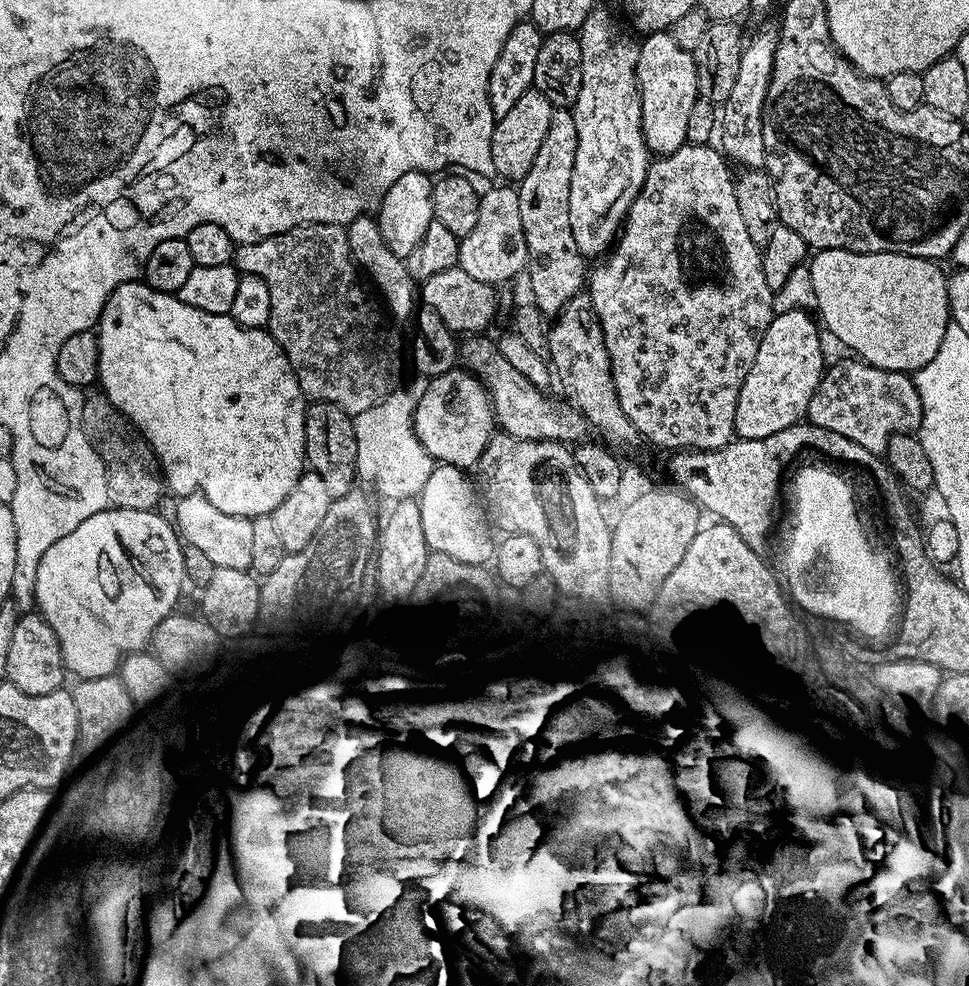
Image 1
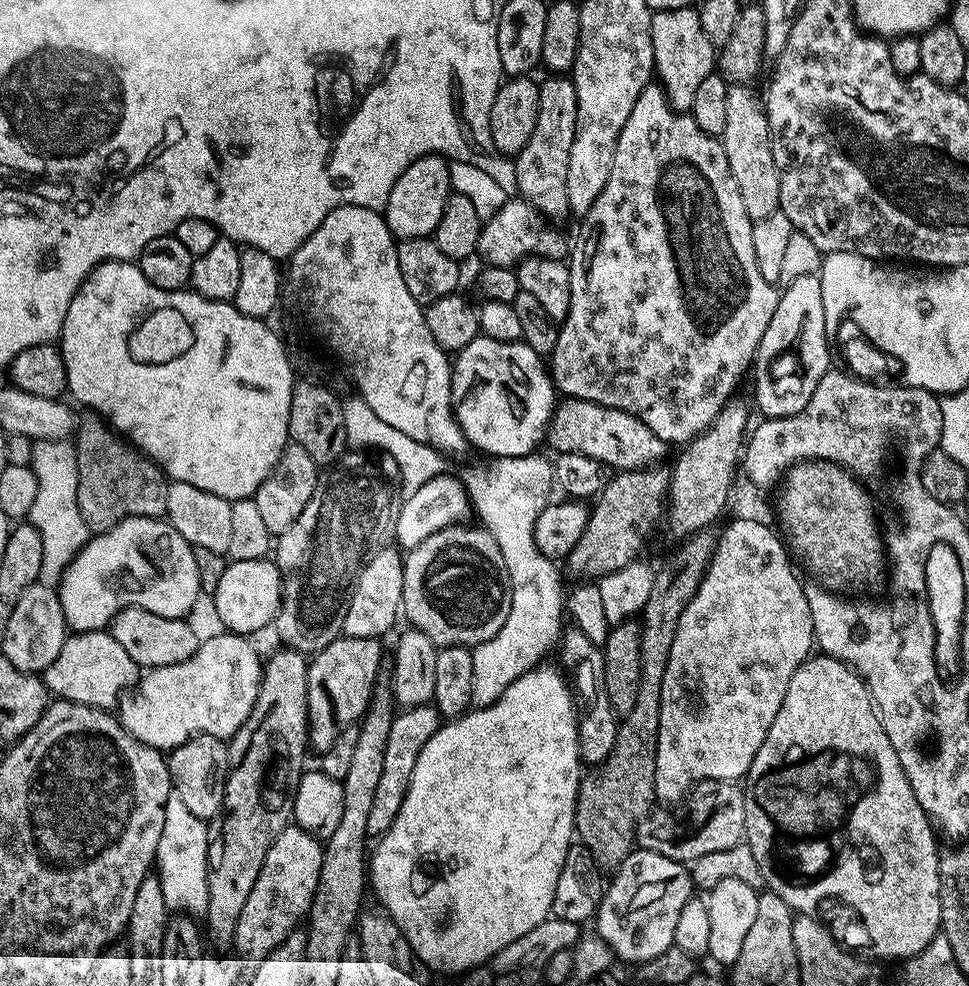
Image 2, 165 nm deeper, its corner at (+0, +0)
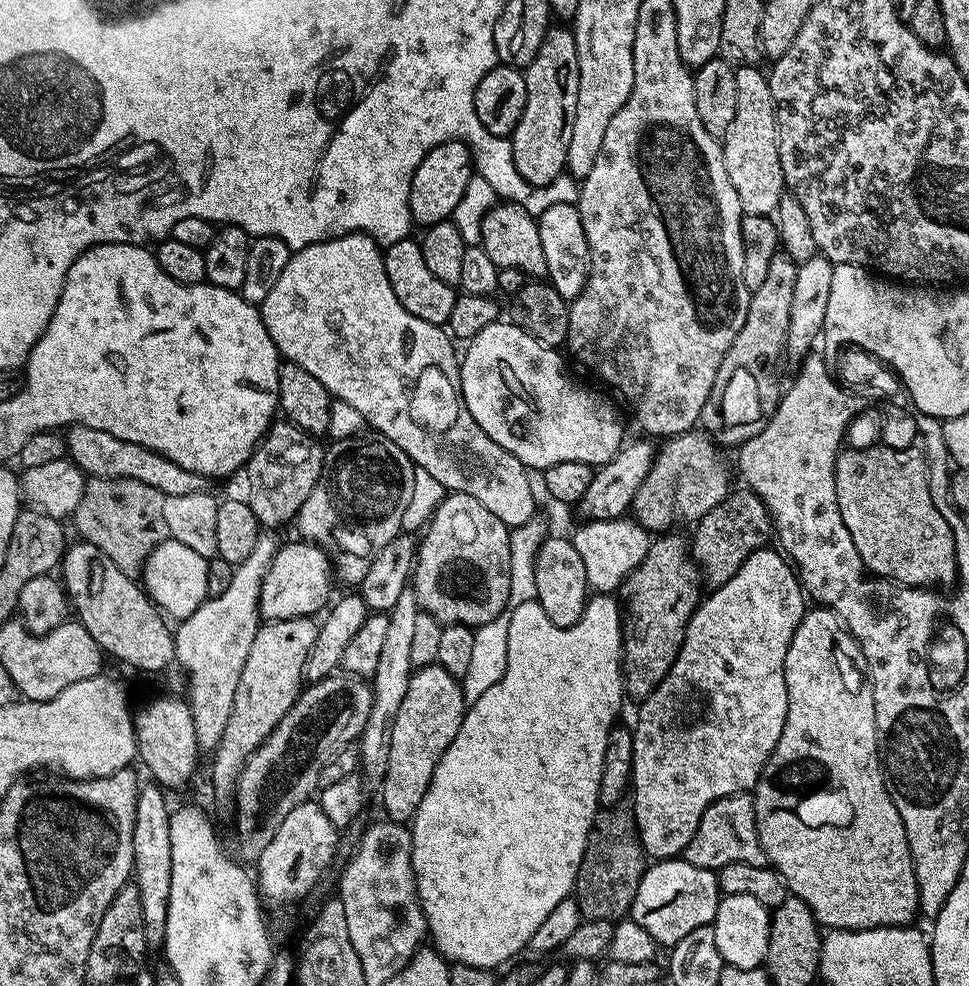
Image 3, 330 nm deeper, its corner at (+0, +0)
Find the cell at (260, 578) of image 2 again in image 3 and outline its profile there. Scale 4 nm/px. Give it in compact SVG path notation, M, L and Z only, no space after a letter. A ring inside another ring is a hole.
M299 542L300 544L279 545L272 564L266 570L266 578L262 578L260 587L260 615L265 621L285 620L299 616L315 617L320 607L323 609L329 603L328 595L334 585L334 569L327 552L315 542Z

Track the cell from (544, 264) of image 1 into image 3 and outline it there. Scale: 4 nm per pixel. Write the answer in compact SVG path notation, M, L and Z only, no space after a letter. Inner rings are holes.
M568 26L549 27L538 54L523 73L526 110L522 110L522 118L518 118L518 126L511 134L510 147L514 150L514 166L518 166L517 173L522 174L525 185L544 188L560 175L563 177L568 166L566 150L570 150L570 133L574 130L580 77L575 31Z

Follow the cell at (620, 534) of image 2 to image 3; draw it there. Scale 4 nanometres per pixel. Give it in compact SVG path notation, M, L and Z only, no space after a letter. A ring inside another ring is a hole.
M703 430L683 432L677 436L667 437L661 444L664 445L656 448L656 461L646 474L646 480L638 486L638 492L634 494L630 509L631 519L641 524L649 534L664 534L669 530L679 529L676 528L679 524L695 525L697 520L710 514L710 510L714 510L718 502L725 500L733 487L732 476L728 473L728 460L723 456L725 453L721 445L717 444L707 432Z

